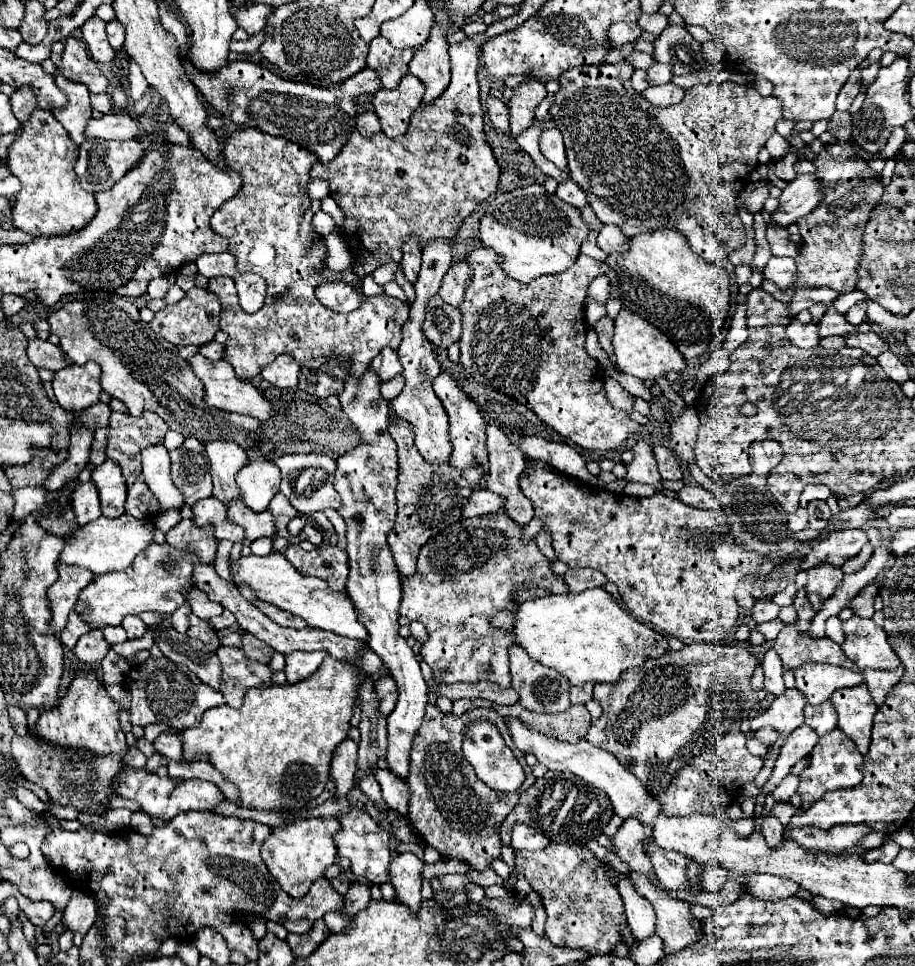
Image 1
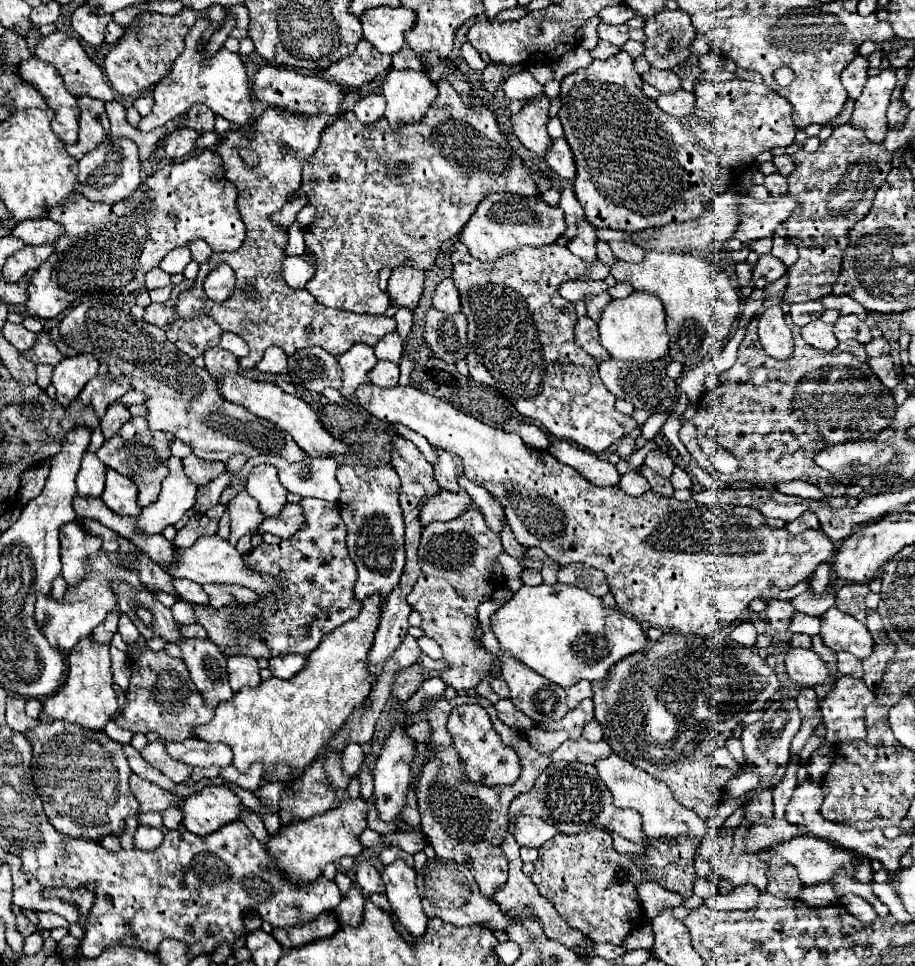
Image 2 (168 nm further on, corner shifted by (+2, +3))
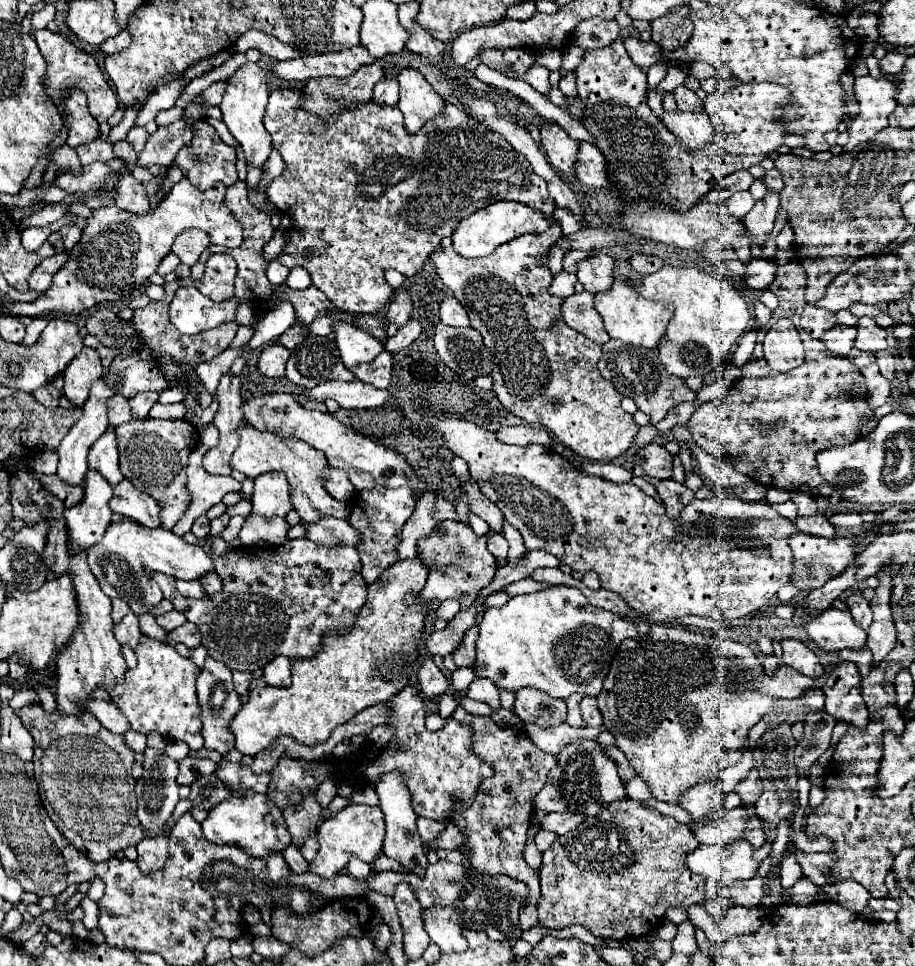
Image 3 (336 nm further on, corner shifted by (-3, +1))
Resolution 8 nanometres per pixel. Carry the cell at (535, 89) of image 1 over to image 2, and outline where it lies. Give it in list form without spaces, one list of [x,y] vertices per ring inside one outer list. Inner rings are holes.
[[[540,94],[530,100],[526,100],[524,108],[512,116],[512,132],[514,136],[532,152],[542,156],[550,144],[550,136],[546,132],[546,122],[550,120],[548,116],[550,100]]]

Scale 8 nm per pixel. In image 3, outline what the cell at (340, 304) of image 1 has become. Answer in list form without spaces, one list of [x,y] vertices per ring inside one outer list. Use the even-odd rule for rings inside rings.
[[[277,88],[269,94],[269,104],[265,108],[265,116],[263,116],[263,126],[267,128],[267,132],[273,136],[273,148],[281,154],[283,162],[285,162],[285,170],[279,178],[269,182],[269,188],[265,190],[269,200],[275,204],[277,210],[281,210],[281,214],[291,218],[291,228],[287,230],[289,236],[289,246],[285,250],[281,250],[281,254],[277,256],[277,260],[287,266],[287,268],[295,268],[301,266],[311,274],[311,282],[313,286],[317,286],[333,304],[337,310],[345,310],[351,314],[371,314],[377,312],[385,306],[387,298],[393,294],[391,286],[387,284],[387,280],[383,278],[383,272],[393,268],[393,270],[401,270],[401,274],[405,276],[415,276],[421,266],[429,260],[429,254],[439,246],[443,236],[451,236],[455,226],[459,224],[459,220],[471,216],[473,212],[481,210],[483,206],[489,206],[491,202],[497,200],[515,200],[521,204],[527,204],[539,212],[545,214],[545,218],[553,216],[555,210],[555,202],[547,190],[547,182],[543,182],[543,178],[539,178],[531,166],[527,166],[527,160],[523,158],[523,154],[515,152],[511,148],[511,144],[497,132],[485,130],[483,124],[471,120],[471,116],[467,116],[463,110],[459,110],[453,104],[445,104],[445,110],[439,114],[439,118],[427,122],[423,126],[423,130],[419,130],[413,136],[407,136],[405,128],[403,128],[403,120],[401,120],[401,112],[397,110],[397,106],[375,106],[375,102],[365,102],[359,106],[351,106],[351,110],[345,110],[343,116],[339,118],[313,118],[313,114],[307,114],[307,110],[303,110],[299,106],[299,100],[303,98],[303,90],[301,88]]]

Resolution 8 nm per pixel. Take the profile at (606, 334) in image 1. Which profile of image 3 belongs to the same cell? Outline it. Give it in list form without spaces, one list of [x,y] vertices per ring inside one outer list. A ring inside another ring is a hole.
[[[597,252],[591,258],[585,258],[577,264],[577,278],[591,294],[599,290],[605,292],[607,286],[613,284],[613,258],[605,252]]]

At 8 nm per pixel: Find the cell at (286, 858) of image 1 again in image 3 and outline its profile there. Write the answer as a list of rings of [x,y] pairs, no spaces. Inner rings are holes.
[[[349,804],[335,816],[327,818],[317,828],[317,838],[319,838],[319,852],[317,852],[317,858],[309,864],[309,870],[313,874],[319,874],[323,878],[333,878],[335,874],[347,868],[347,862],[351,860],[351,856],[357,856],[359,860],[373,864],[381,854],[383,838],[385,838],[383,812],[379,810],[379,806]]]

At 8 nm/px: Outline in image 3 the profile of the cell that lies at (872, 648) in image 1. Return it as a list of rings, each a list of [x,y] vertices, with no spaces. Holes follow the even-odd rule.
[[[827,608],[817,616],[809,616],[801,622],[807,636],[825,652],[839,652],[843,648],[861,650],[867,632],[853,622],[849,610]]]

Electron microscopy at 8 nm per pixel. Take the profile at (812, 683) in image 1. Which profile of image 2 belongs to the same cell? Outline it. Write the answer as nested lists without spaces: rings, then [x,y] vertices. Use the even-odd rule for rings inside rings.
[[[792,648],[786,654],[786,672],[794,684],[814,688],[820,684],[828,684],[830,664],[824,662],[816,652],[804,648]]]

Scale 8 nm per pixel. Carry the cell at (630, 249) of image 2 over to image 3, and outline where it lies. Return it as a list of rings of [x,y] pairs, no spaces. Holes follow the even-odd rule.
[[[637,254],[629,262],[631,262],[633,270],[637,270],[639,274],[653,274],[653,272],[661,270],[661,264],[663,264],[657,256],[645,256],[645,254]]]

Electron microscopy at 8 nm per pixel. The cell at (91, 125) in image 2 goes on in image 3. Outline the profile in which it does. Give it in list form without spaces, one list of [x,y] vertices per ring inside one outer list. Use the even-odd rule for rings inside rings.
[[[99,136],[97,140],[77,148],[77,154],[79,154],[79,162],[87,166],[91,162],[109,162],[109,158],[113,156],[113,150],[111,150],[111,144]]]

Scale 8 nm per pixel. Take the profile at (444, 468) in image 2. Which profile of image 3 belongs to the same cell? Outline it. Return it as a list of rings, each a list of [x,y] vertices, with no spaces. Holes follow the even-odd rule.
[[[461,478],[461,486],[463,486],[463,490],[469,496],[469,508],[471,508],[471,512],[477,514],[479,518],[483,518],[493,532],[501,532],[505,516],[503,516],[503,512],[487,496],[481,494],[477,482],[471,480],[471,478],[469,480]]]

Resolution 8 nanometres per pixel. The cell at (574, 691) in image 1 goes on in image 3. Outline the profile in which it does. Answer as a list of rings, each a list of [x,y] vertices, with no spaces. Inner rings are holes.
[[[573,694],[571,698],[567,698],[567,718],[565,722],[573,728],[583,728],[583,718],[581,718],[581,710],[579,710],[579,702],[581,702],[581,694]]]

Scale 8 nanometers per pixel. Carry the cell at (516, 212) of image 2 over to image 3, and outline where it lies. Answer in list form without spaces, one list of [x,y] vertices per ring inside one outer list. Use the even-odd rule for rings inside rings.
[[[493,202],[483,210],[477,210],[459,226],[455,228],[455,234],[451,236],[453,248],[457,254],[465,258],[479,258],[485,254],[491,254],[497,246],[531,232],[545,232],[551,226],[551,220],[547,220],[539,210],[533,210],[521,202]]]

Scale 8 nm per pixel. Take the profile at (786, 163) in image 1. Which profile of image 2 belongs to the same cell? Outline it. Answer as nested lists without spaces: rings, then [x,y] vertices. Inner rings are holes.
[[[774,172],[774,174],[766,176],[764,184],[766,184],[766,188],[768,188],[772,194],[788,192],[788,178],[786,178],[786,176],[782,176],[780,172]]]

